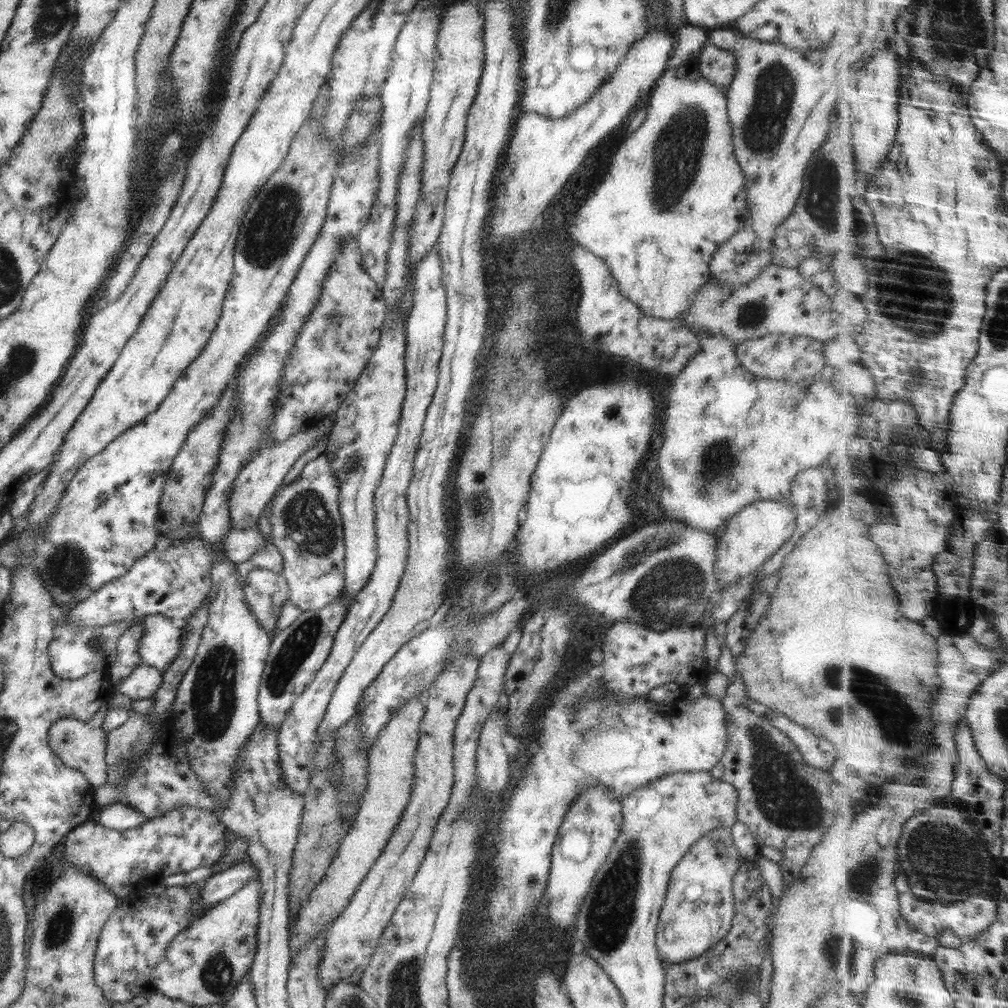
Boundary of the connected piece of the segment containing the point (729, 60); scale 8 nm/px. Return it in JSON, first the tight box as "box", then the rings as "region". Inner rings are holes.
{"box":[697,43,737,90],"region":[[[709,43],[697,55],[701,75],[718,88],[726,90],[734,78],[737,60],[733,52]]]}

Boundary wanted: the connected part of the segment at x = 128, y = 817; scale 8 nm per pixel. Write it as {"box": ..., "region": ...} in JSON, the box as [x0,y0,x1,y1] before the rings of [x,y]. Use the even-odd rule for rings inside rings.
{"box":[94,803,148,831],"region":[[[116,803],[110,806],[94,807],[94,814],[98,814],[98,824],[112,831],[121,831],[138,828],[144,822],[148,822],[148,818],[142,815],[132,806]],[[100,808],[96,813],[95,810]]]}

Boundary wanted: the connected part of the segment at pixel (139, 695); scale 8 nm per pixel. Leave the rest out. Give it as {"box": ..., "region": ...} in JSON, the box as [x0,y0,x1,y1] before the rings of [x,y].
{"box":[114,663,163,701],"region":[[[140,663],[132,673],[114,687],[114,695],[123,694],[131,701],[152,698],[162,681],[163,676],[160,670]]]}

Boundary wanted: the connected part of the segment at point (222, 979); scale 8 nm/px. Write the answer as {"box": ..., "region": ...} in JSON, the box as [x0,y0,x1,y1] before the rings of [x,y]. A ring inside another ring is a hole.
{"box":[150,870,260,1007],"region":[[[257,870],[255,878],[238,890],[236,894],[208,908],[192,923],[190,929],[178,933],[165,948],[164,958],[155,966],[153,978],[150,980],[154,984],[154,988],[172,1000],[182,1001],[196,1007],[212,1004],[223,1005],[228,1002],[230,995],[239,985],[242,977],[249,972],[254,962],[260,920],[260,887],[259,870]]]}

